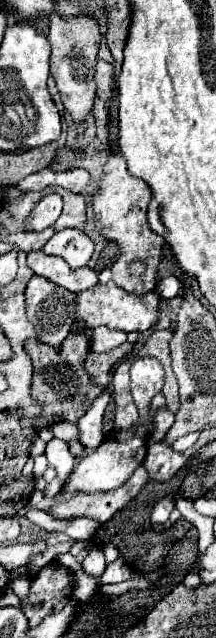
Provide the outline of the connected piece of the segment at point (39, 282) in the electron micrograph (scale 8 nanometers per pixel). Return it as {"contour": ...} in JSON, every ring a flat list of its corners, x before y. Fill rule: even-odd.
{"contour":[[33,275,25,289,25,309,37,339,59,345,75,323,75,293]]}

